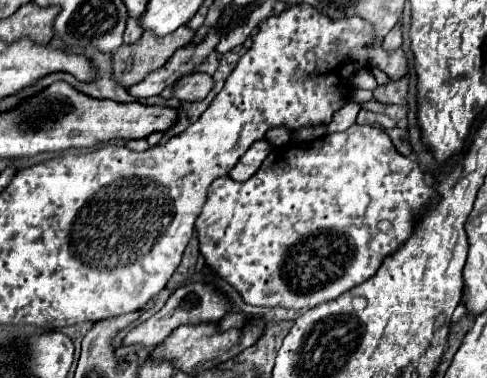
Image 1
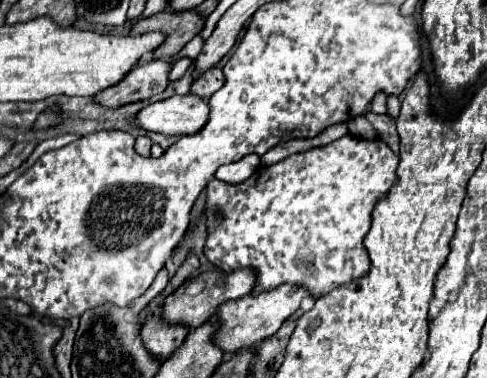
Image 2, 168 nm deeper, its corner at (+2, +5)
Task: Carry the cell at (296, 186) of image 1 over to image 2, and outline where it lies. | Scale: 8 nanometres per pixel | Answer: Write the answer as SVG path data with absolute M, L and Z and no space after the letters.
M345 135L327 147L291 155L271 167L259 167L253 177L239 185L211 179L207 185L205 257L227 273L251 267L257 273L253 293L275 289L281 283L295 283L317 297L351 283L355 277L363 277L371 265L363 239L371 227L373 207L397 181L397 165L399 157L381 139L365 141Z

